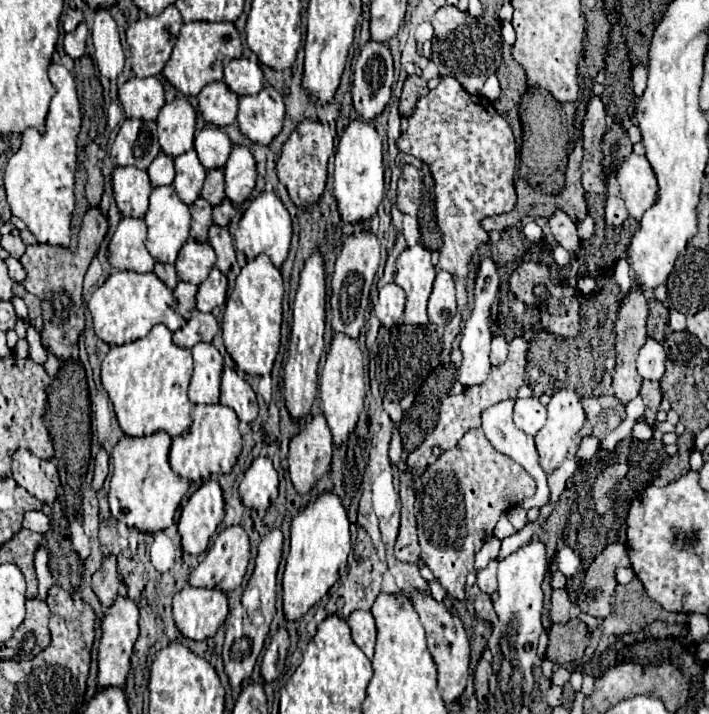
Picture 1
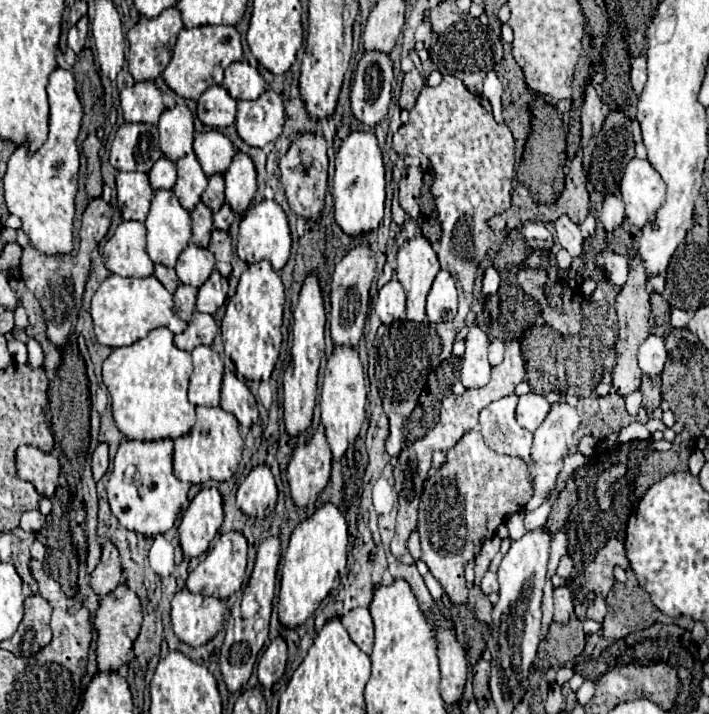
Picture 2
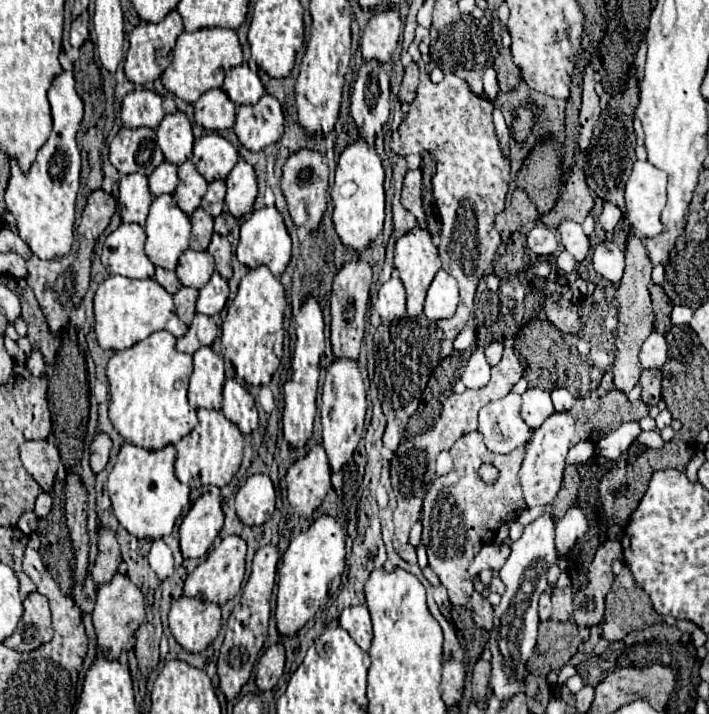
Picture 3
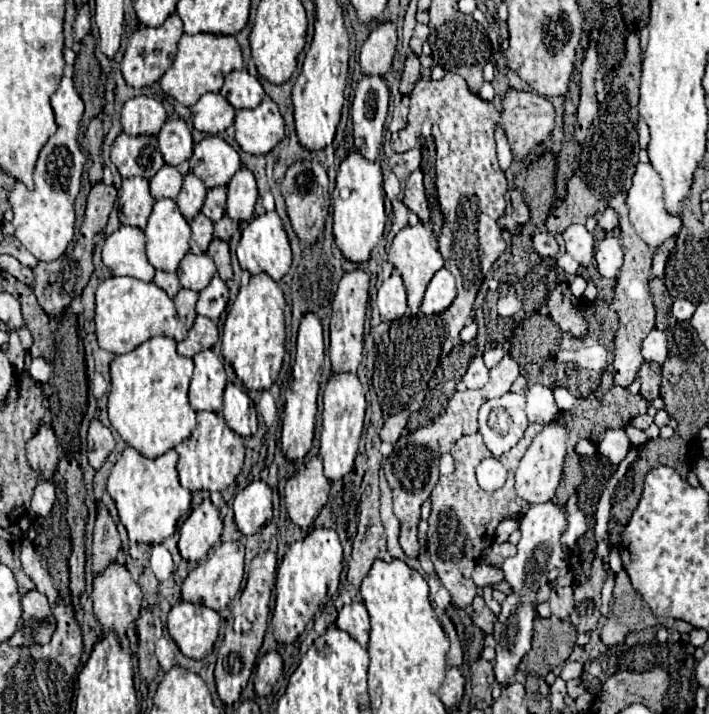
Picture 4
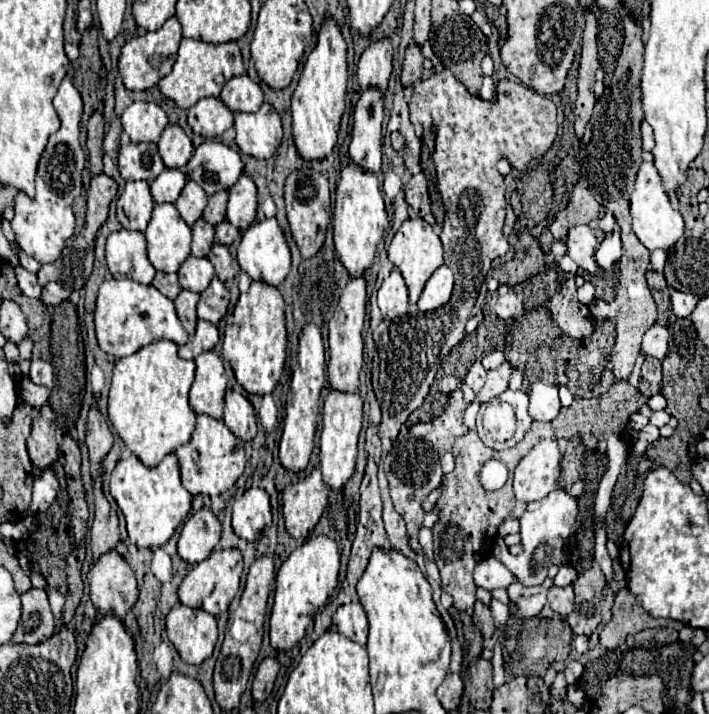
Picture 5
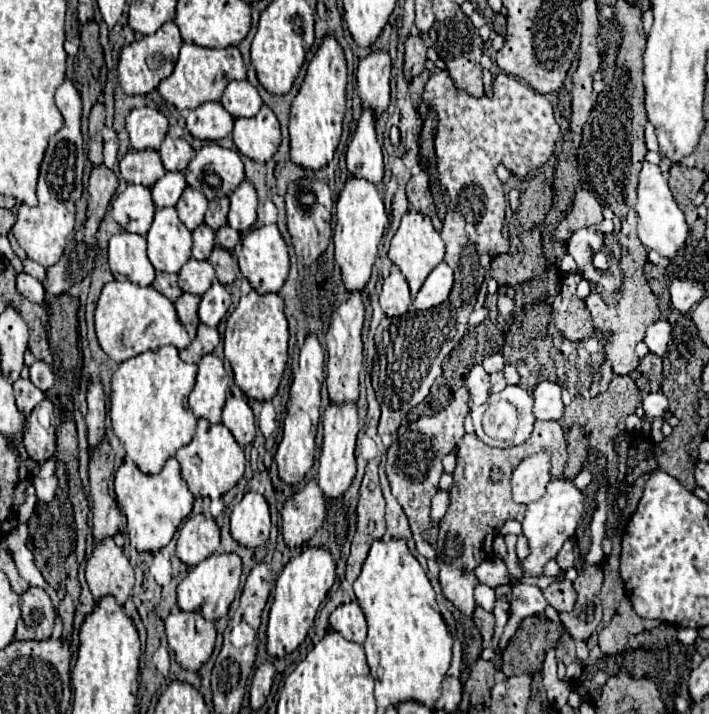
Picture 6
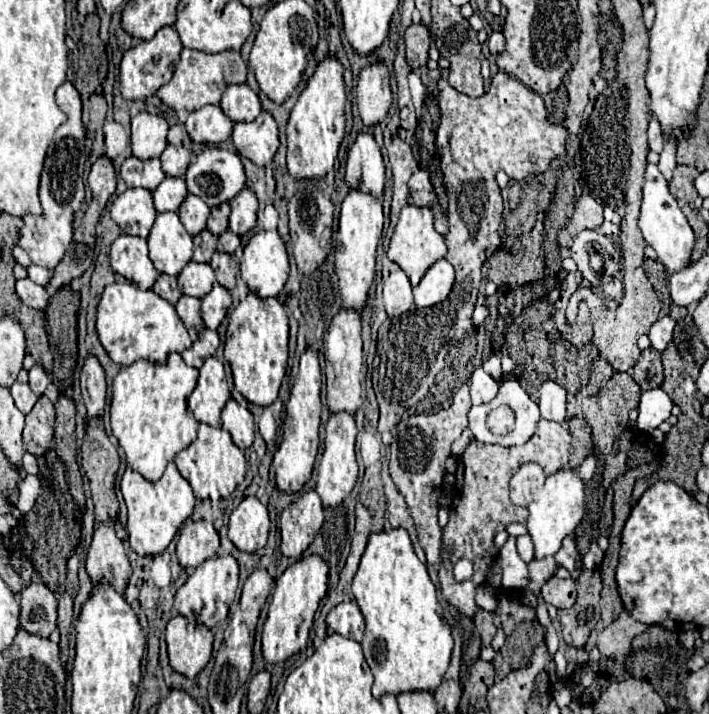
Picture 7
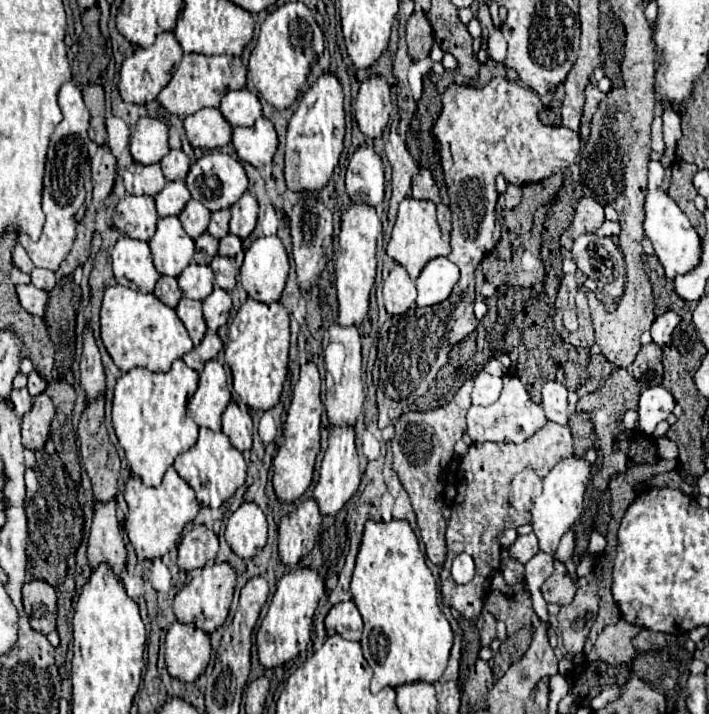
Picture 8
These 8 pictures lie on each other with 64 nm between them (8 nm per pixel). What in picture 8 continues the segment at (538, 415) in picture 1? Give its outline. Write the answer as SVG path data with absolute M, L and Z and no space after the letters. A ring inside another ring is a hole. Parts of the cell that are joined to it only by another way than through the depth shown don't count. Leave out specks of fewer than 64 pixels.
M548 380L542 386L542 408L548 420L558 424L568 424L568 400L566 388L560 382Z

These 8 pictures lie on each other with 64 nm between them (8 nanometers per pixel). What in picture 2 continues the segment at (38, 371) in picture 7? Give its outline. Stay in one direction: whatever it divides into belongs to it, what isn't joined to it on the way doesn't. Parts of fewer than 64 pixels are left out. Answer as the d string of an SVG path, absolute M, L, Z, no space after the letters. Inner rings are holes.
M34 338L28 340L28 362L30 362L30 366L42 366L42 362L44 362L42 346Z

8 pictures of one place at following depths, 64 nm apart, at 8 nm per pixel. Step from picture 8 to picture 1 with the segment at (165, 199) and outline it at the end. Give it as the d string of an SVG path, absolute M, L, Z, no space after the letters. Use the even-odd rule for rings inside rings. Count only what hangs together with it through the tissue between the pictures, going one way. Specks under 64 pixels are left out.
M160 152L156 156L156 160L150 164L148 176L150 176L150 182L154 186L172 184L172 180L174 180L174 162L172 162L172 158L164 156L164 152Z

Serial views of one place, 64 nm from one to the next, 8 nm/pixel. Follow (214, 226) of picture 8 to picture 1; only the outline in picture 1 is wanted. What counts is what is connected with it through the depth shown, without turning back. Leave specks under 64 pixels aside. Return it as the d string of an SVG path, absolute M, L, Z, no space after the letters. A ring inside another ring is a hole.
M220 168L208 170L206 174L206 182L202 186L202 196L204 200L208 200L212 206L220 204L224 200L224 174Z

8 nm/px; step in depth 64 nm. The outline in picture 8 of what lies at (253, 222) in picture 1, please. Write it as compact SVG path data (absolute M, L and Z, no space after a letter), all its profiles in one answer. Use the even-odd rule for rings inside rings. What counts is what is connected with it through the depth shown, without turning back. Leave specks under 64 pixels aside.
M276 234L256 238L252 246L246 250L244 262L240 266L240 282L248 296L258 302L274 302L282 294L286 278L288 278L288 254L284 250L282 240Z

